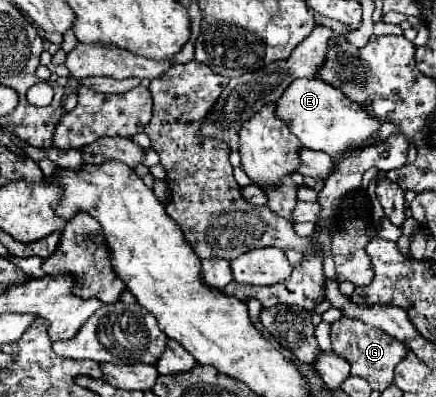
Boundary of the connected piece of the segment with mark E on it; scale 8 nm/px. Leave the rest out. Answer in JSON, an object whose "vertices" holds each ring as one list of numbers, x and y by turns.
{"vertices":[[295,79,279,97,275,115,283,119,299,143,311,151,323,151,331,157,343,155,349,145,365,145,379,131,379,121,369,117,365,109,349,101,339,89,321,79]]}

